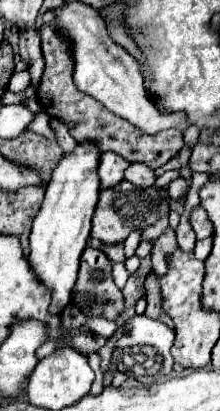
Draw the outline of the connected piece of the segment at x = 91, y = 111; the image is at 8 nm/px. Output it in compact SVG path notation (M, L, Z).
M54 24L42 26L40 36L42 36L42 56L44 56L46 66L44 66L42 82L36 92L38 104L42 106L42 110L46 114L62 120L68 126L68 130L76 142L80 142L80 144L94 142L98 146L98 150L102 150L102 152L112 150L112 152L124 156L128 162L144 162L152 170L164 166L170 158L174 158L182 150L184 136L180 130L162 130L158 134L142 134L142 130L138 130L134 124L112 114L98 100L80 92L72 82L72 60L70 60L70 50L66 50L68 44L54 32Z

